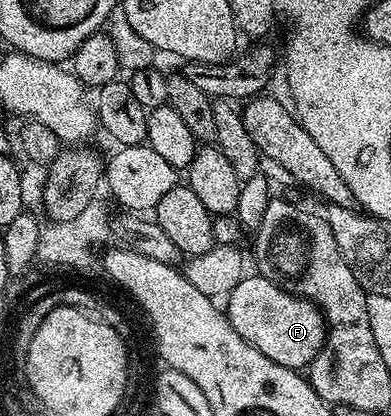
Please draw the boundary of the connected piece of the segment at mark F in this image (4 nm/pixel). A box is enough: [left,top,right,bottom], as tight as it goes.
[225,274,328,370]

